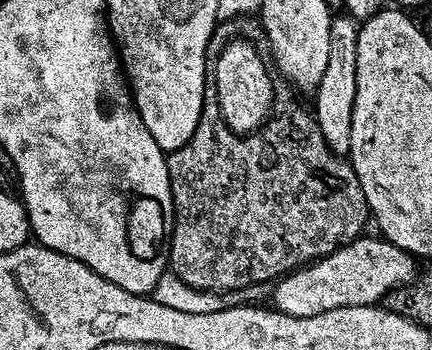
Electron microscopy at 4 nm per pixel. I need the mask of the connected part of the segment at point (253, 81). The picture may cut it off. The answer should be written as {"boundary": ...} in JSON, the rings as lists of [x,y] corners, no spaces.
{"boundary":[[[233,42],[222,52],[216,70],[214,67],[213,82],[218,90],[222,118],[236,135],[254,135],[267,123],[274,111],[276,87],[266,64],[252,43]]]}

